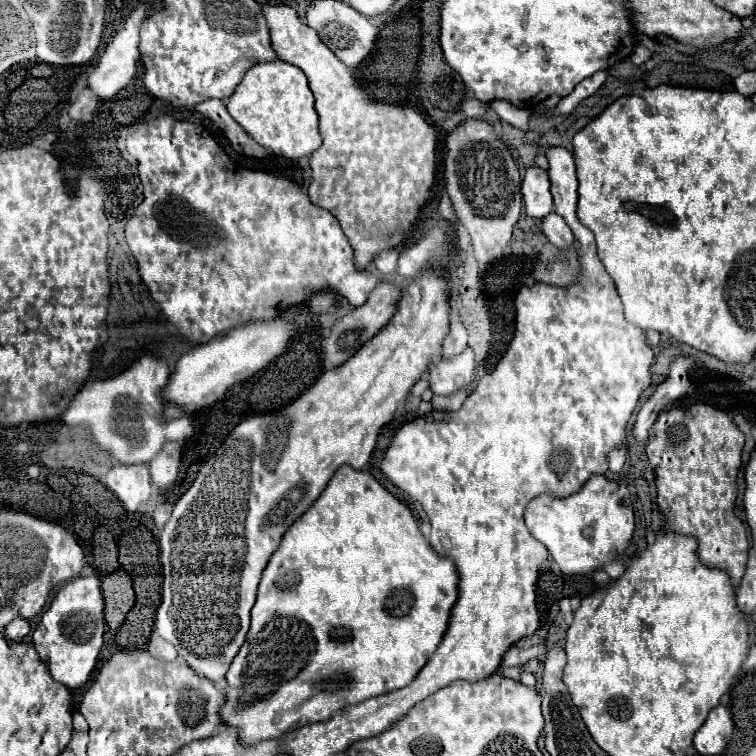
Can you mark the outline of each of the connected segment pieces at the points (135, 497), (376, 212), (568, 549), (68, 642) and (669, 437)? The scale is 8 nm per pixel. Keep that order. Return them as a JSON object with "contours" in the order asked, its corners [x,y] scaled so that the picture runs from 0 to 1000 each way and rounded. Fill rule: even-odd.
{"contours":[[[[151,616],[140,630],[143,646],[159,659],[169,677],[180,677],[196,664],[201,640],[196,616]]],[[[376,5],[347,8],[347,16],[352,21],[357,48],[360,48],[360,61],[368,77],[381,85],[394,87],[405,98],[410,108],[410,119],[415,122],[415,130],[418,130],[418,148],[423,153],[423,177],[429,188],[410,209],[413,243],[407,249],[407,259],[415,267],[415,272],[431,275],[437,283],[442,283],[442,288],[450,294],[468,331],[471,352],[476,357],[484,357],[500,333],[524,328],[526,323],[534,320],[537,310],[542,307],[545,296],[553,288],[556,275],[569,262],[571,246],[574,246],[574,228],[577,228],[577,193],[574,193],[577,172],[598,172],[606,161],[615,156],[638,153],[624,153],[622,146],[614,148],[610,140],[602,144],[595,156],[577,159],[571,167],[557,149],[541,139],[501,134],[476,116],[463,90],[455,87],[444,77],[444,71],[439,71],[423,56],[418,40],[402,32],[394,24],[389,11],[376,8]]],[[[786,627],[770,648],[749,659],[733,659],[728,653],[709,656],[696,669],[696,696],[704,709],[725,725],[743,759],[780,759],[802,743],[815,741],[836,709],[839,677],[833,651],[828,643]]],[[[106,762],[87,770],[66,804],[58,810],[53,825],[42,839],[42,849],[53,865],[53,873],[63,878],[74,902],[87,910],[106,910],[116,902],[127,884],[130,865],[138,852],[138,791],[130,762]]],[[[918,534],[910,542],[878,542],[865,558],[854,585],[857,608],[868,622],[870,667],[884,685],[881,698],[921,709],[926,741],[939,751],[960,754],[971,775],[976,775],[984,762],[992,725],[987,701],[971,680],[981,590],[984,574],[955,542],[937,534]]]]}

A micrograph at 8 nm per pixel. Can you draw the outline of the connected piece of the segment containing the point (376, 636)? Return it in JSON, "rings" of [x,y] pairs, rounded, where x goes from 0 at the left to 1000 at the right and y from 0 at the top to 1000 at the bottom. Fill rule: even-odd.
{"rings":[[[450,616],[439,635],[434,638],[431,648],[423,653],[423,659],[389,690],[386,698],[373,712],[373,720],[368,730],[357,738],[347,770],[341,775],[341,791],[333,804],[333,828],[328,836],[325,852],[317,857],[312,865],[302,892],[299,892],[299,918],[296,918],[296,931],[291,937],[291,950],[299,960],[315,963],[315,981],[323,987],[341,984],[347,979],[362,979],[373,976],[381,966],[389,960],[405,960],[415,955],[429,955],[434,952],[444,939],[460,934],[460,931],[474,931],[484,923],[503,921],[526,910],[540,907],[550,892],[558,886],[558,881],[566,876],[566,870],[574,865],[579,852],[585,849],[593,823],[595,823],[595,810],[603,799],[606,791],[606,757],[598,741],[585,738],[574,730],[569,717],[558,709],[553,701],[553,693],[545,683],[545,677],[526,664],[489,624],[479,622],[466,622],[463,616]]]}

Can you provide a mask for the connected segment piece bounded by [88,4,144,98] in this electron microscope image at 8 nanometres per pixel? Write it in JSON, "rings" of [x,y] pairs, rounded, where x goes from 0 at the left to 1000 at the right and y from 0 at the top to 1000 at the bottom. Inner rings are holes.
{"rings":[[[185,5],[175,21],[167,26],[164,37],[151,48],[151,56],[135,71],[127,93],[116,101],[119,119],[132,130],[148,130],[153,122],[167,116],[167,111],[180,98],[183,82],[183,40],[190,26],[190,8]]]}

